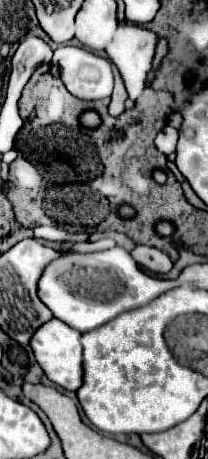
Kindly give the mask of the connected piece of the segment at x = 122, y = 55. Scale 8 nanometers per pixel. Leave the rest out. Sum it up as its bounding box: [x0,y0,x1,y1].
[104,22,158,101]

